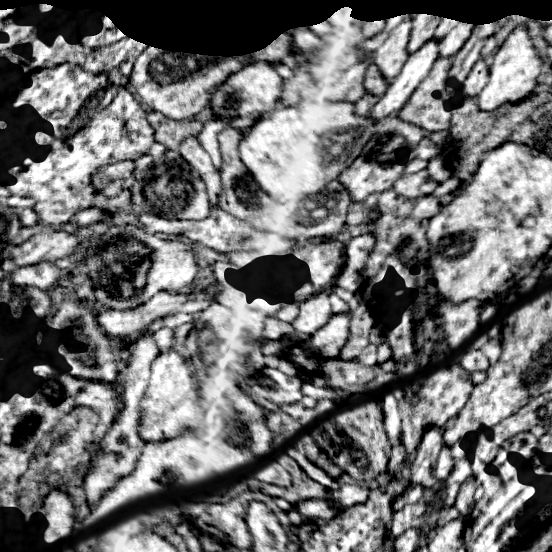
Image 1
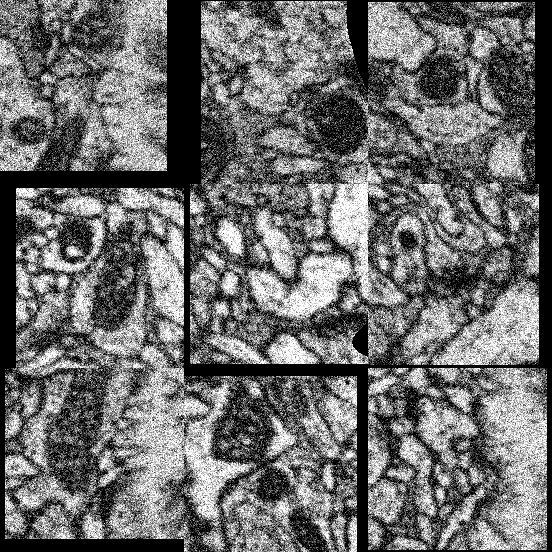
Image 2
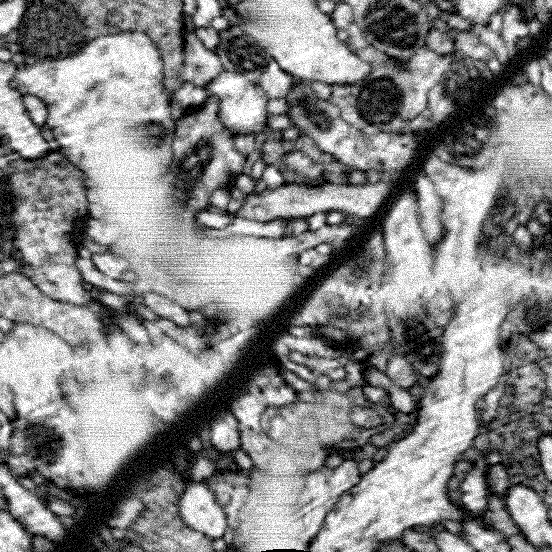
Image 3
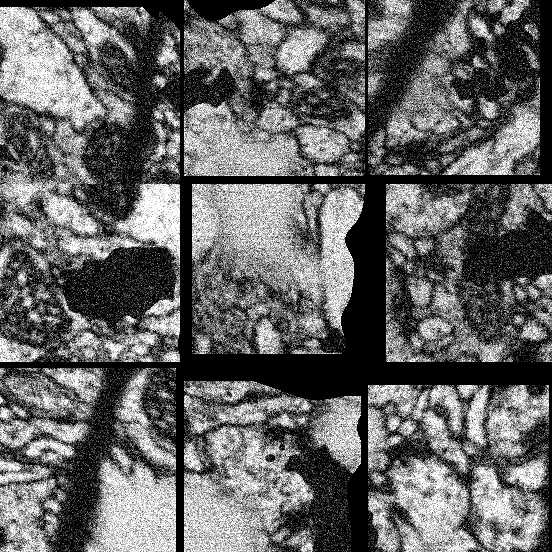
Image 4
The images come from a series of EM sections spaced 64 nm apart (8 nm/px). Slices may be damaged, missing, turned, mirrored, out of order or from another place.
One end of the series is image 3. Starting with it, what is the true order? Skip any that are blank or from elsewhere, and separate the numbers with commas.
3, 4, 2, 1

